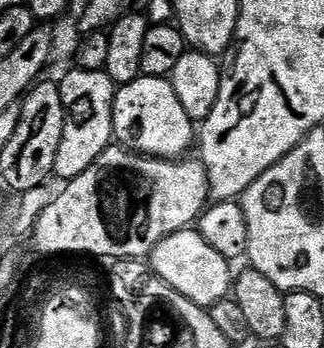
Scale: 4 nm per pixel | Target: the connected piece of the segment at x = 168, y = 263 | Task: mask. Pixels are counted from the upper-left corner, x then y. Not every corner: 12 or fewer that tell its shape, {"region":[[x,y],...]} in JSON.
{"region":[[196,229],[161,240],[147,259],[197,306],[230,297],[234,271]]}

